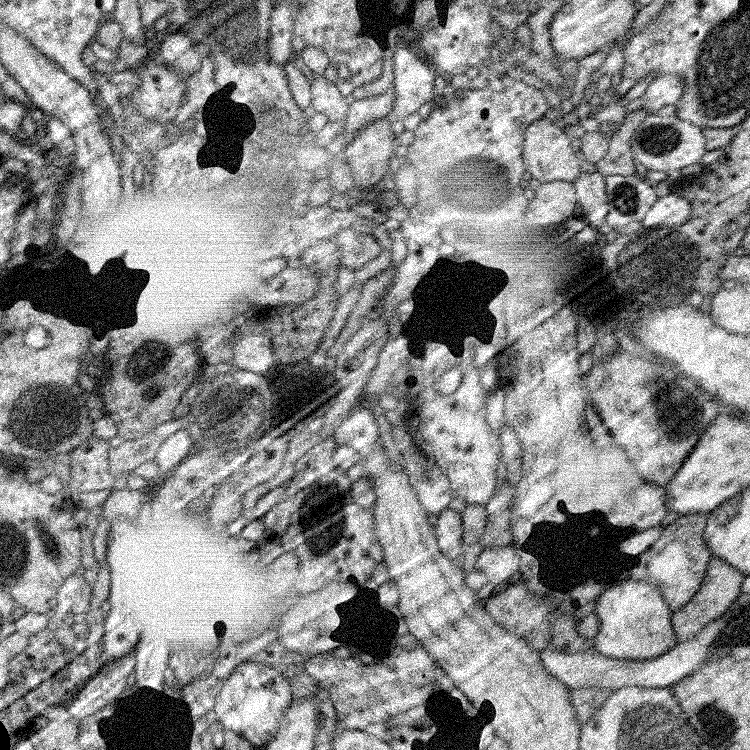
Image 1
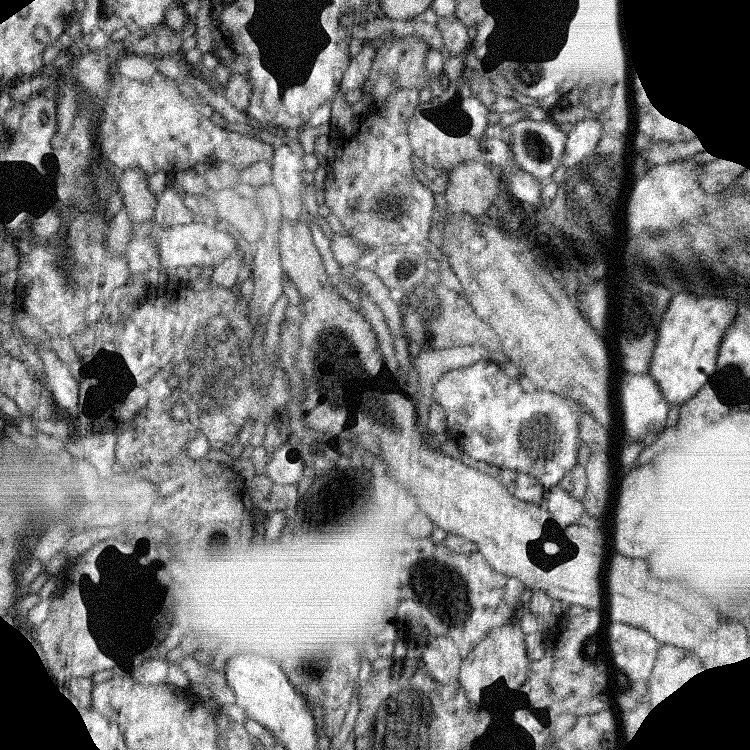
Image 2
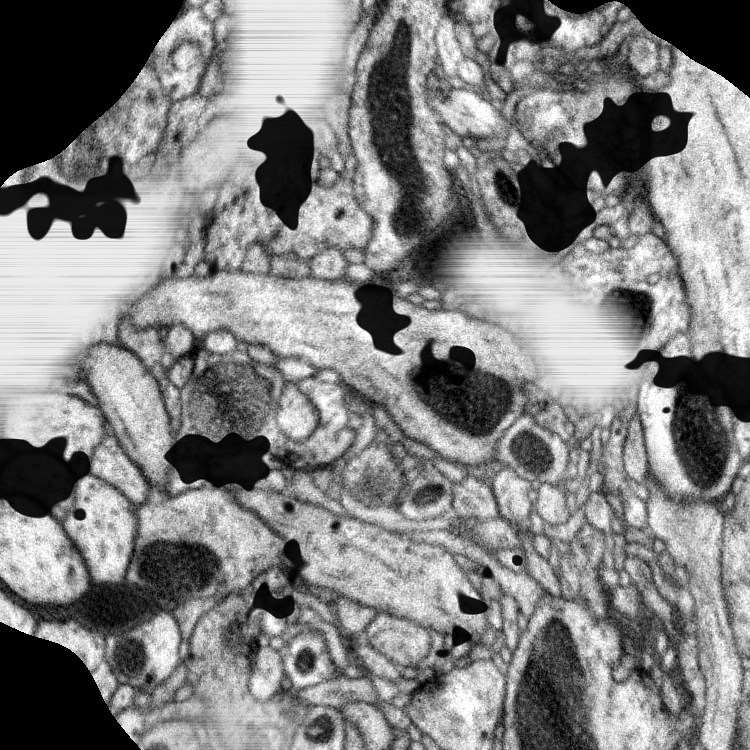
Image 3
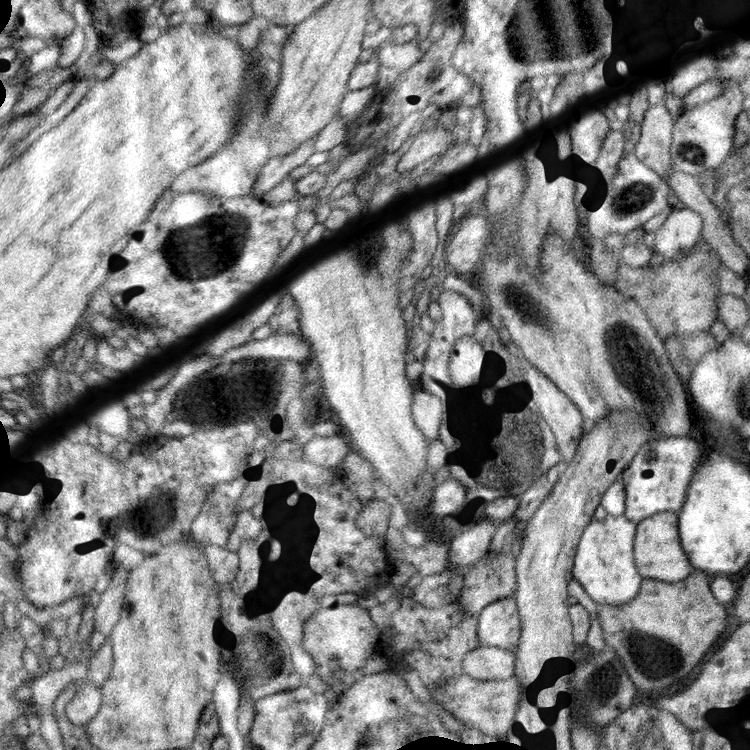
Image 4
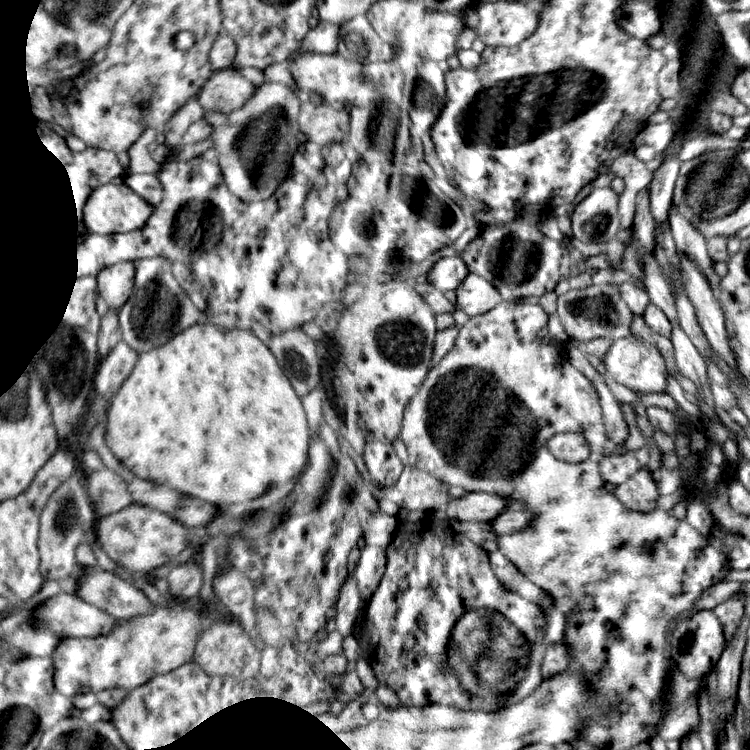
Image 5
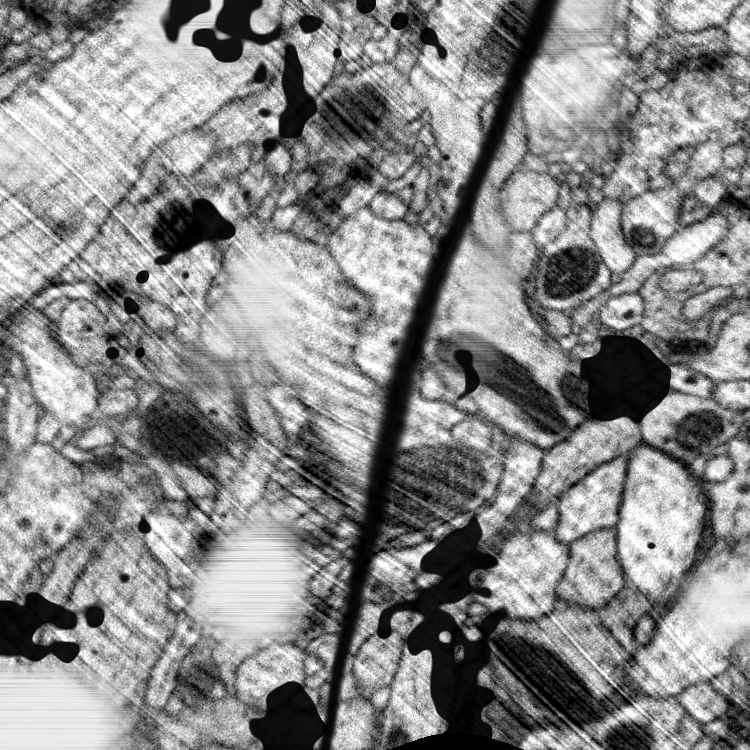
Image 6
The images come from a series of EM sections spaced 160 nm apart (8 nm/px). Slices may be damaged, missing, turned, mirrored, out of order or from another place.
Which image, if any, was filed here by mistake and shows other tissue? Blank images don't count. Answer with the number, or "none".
5

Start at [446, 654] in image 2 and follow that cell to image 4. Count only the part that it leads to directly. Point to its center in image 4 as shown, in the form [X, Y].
[287, 615]

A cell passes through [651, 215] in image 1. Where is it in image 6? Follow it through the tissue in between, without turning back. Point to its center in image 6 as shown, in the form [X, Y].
[623, 311]

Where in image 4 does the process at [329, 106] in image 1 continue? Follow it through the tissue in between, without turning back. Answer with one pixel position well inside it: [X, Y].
[429, 144]

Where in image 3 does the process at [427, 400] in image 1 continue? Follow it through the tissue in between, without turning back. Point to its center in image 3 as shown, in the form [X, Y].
[228, 399]

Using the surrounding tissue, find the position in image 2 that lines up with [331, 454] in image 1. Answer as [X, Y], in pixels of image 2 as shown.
[410, 519]

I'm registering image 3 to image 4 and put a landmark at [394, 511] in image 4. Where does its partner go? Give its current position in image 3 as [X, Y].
[242, 271]

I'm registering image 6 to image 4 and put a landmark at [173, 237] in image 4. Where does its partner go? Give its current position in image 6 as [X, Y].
[154, 200]

